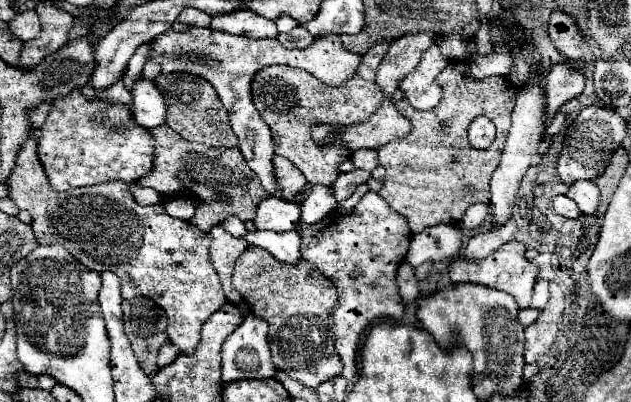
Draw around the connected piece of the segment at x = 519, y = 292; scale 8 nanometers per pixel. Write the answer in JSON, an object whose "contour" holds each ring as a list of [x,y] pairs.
{"contour":[[[517,241],[505,243],[503,247],[493,251],[487,259],[481,259],[481,261],[457,259],[455,263],[451,263],[451,283],[477,283],[477,285],[505,291],[505,293],[515,297],[519,309],[527,309],[531,303],[537,273],[539,273],[537,265],[533,265],[525,259],[525,245],[517,243]]]}

